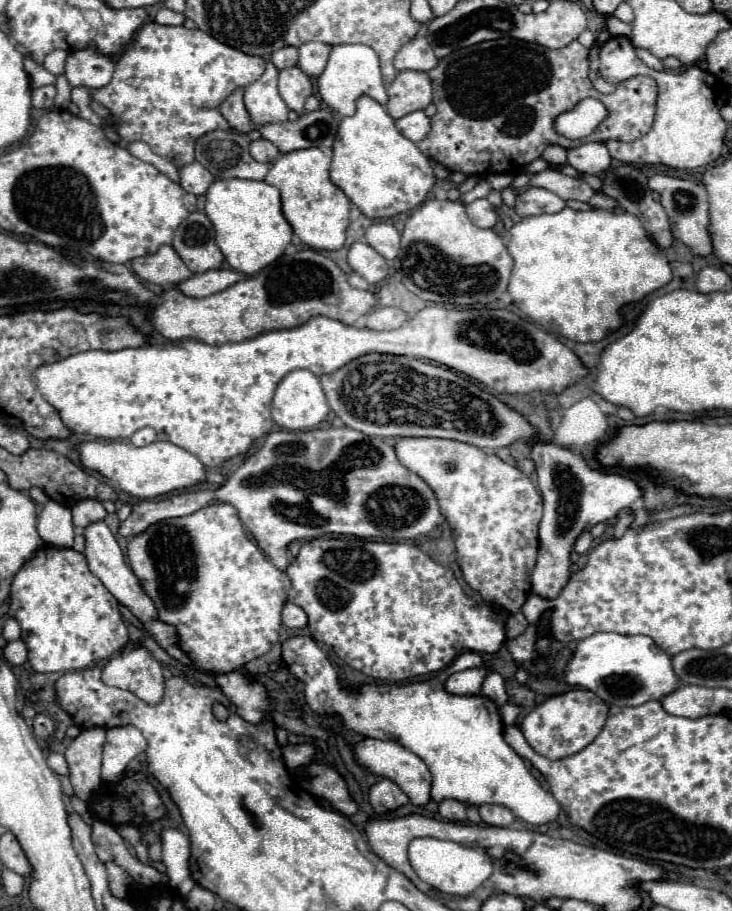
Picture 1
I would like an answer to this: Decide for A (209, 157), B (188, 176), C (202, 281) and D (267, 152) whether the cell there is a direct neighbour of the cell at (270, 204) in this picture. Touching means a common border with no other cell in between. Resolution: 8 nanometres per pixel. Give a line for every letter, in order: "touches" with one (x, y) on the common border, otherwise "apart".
A: touches (239, 178)
B: touches (208, 188)
C: touches (236, 270)
D: apart

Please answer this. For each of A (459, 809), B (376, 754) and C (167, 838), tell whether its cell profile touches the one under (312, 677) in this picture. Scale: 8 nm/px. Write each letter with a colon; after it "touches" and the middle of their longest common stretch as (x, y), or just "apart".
A: touches (455, 800)
B: touches (411, 752)
C: apart

